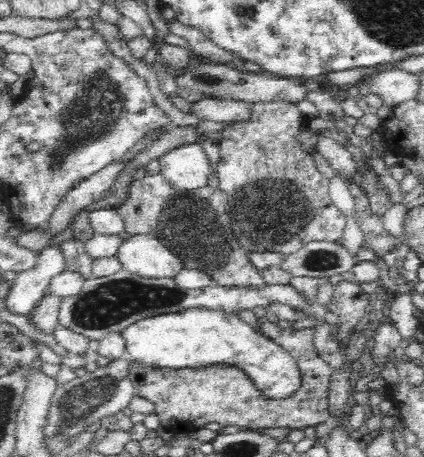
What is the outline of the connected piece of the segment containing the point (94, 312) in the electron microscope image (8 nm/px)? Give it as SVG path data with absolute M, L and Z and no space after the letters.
M121 270L113 276L86 280L78 296L70 296L60 302L60 327L76 334L86 336L89 341L99 342L110 332L122 333L132 324L140 320L153 318L164 314L175 314L181 311L215 311L226 315L236 315L240 312L250 312L260 306L267 310L271 305L282 304L294 308L297 313L312 314L306 301L296 293L290 284L266 288L239 288L238 286L211 285L206 288L187 290L177 286L174 279L143 278Z

